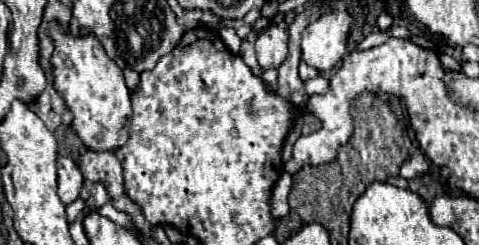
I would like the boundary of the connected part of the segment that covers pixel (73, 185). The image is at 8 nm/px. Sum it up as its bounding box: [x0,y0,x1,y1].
[58,156,82,204]

